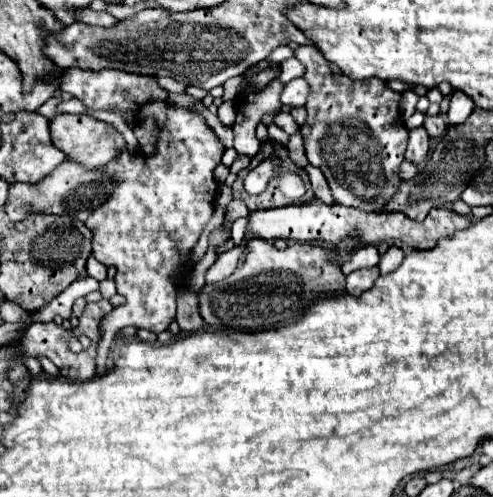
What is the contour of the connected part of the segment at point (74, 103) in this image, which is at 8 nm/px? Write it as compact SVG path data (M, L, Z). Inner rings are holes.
M72 98L71 100L64 101L61 100L57 107L56 114L70 113L70 114L85 114L87 108L82 104L77 98Z

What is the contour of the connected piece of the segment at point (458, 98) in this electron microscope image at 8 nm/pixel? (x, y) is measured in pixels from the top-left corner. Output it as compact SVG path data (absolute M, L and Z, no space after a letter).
M453 91L451 93L451 105L449 105L449 111L447 111L449 123L451 125L465 123L465 119L471 115L473 109L475 109L473 101L463 91Z

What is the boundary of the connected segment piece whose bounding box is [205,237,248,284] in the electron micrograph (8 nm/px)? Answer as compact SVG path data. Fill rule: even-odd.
M244 237L239 246L219 255L215 263L206 272L206 283L215 284L231 275L236 269L241 255L244 253L247 243L248 240Z

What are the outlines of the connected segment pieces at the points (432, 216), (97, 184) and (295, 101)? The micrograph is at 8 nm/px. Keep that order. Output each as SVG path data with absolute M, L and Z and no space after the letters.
M317 197L293 207L251 211L248 216L247 233L251 237L263 239L295 239L295 241L327 241L337 245L345 239L357 239L359 245L379 245L383 241L399 239L411 249L433 249L439 239L451 237L455 231L467 227L467 217L453 213L451 209L431 209L423 223L409 219L405 213L383 211L383 213L363 213L357 209L325 205Z
M65 159L51 175L47 175L37 185L13 183L9 189L9 203L5 203L5 209L9 211L9 217L13 221L23 219L29 211L71 215L75 219L87 221L87 217L111 197L115 185L117 183L113 181L113 177L105 169L85 169L83 165Z
M293 79L285 85L285 91L281 93L281 103L287 107L303 107L307 103L311 89L305 79Z

